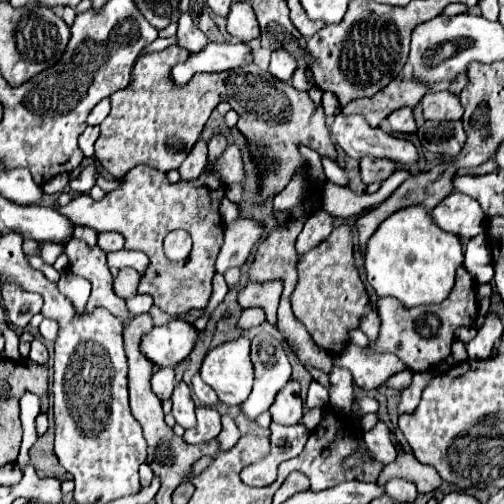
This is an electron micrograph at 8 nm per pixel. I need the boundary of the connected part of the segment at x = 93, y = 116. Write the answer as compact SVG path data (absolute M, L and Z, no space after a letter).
M106 98L106 100L102 100L99 102L90 112L87 118L87 125L99 125L104 119L108 116L110 112L110 100Z

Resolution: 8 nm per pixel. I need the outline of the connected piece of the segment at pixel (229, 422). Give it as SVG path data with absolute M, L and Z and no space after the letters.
M222 416L222 432L218 434L218 444L222 452L228 452L240 438L240 430L236 428L234 420L230 416Z

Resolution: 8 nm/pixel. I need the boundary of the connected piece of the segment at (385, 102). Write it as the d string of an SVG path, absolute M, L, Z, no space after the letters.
M392 80L378 96L354 100L354 104L342 106L342 112L362 114L370 126L378 126L390 112L402 106L414 108L426 92L428 88L424 84L414 84L414 80Z

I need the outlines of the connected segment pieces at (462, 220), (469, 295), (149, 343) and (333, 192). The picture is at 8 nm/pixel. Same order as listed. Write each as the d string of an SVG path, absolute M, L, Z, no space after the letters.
M452 192L436 208L432 208L430 216L442 230L466 240L484 232L486 224L486 216L474 198L458 192Z
M458 268L456 286L446 302L432 306L414 306L406 308L394 298L378 300L378 314L382 320L380 336L374 344L368 346L370 352L386 352L398 356L410 370L426 372L428 368L440 364L450 356L452 342L456 340L454 332L460 326L474 326L478 318L478 298L476 298L476 282L466 272L466 268Z
M176 318L146 334L142 340L142 352L146 352L154 364L174 368L190 354L202 334L204 330L198 330L194 324Z
M396 170L394 176L390 176L388 180L382 182L380 190L374 194L354 194L350 188L346 186L338 186L332 182L326 182L324 190L322 190L322 204L324 210L332 216L342 216L342 218L350 218L350 216L358 216L362 210L366 210L368 206L374 204L382 204L406 178L410 176L408 170Z

